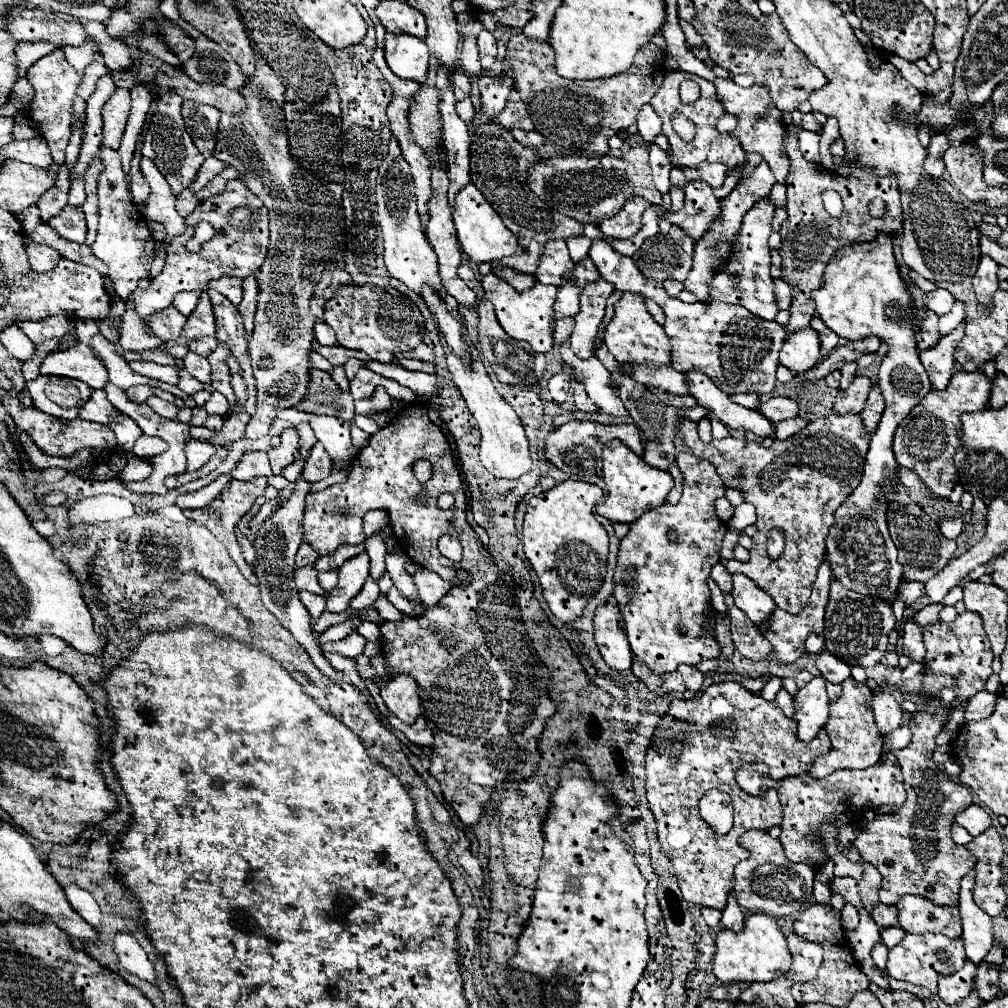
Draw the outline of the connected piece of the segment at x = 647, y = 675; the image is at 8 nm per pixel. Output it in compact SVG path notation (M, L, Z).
M633 656L633 666L631 666L633 674L637 678L641 678L647 688L659 696L667 694L667 692L683 692L685 690L685 684L683 684L683 678L681 674L675 670L675 672L669 672L669 674L655 674L651 672L649 668L645 668L645 664L641 664L641 660L637 660L637 656Z

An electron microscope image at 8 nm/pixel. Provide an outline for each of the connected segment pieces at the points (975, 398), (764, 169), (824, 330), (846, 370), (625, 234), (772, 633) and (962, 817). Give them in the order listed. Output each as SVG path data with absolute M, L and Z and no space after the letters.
M957 372L949 386L939 392L931 390L921 404L917 404L909 418L899 424L893 438L893 452L899 466L913 470L915 474L929 474L925 484L933 490L953 490L957 484L957 468L953 464L955 450L961 446L959 438L959 414L965 410L985 410L991 392L991 380L983 372Z
M761 162L749 176L745 176L745 180L741 180L741 184L737 184L737 188L733 188L733 192L727 198L723 198L721 216L711 224L709 232L701 240L695 242L693 268L689 272L689 278L693 278L693 292L697 292L699 302L703 302L703 304L711 302L709 280L713 280L715 268L721 268L721 264L725 264L725 260L729 260L729 248L733 248L733 236L737 236L737 232L741 230L741 220L743 220L745 212L749 212L749 208L753 208L753 204L757 204L757 200L767 198L773 184L775 184L773 172L769 170L769 166L765 162Z
M817 316L811 320L811 328L819 334L819 340L821 340L821 356L823 358L829 356L829 352L839 346L839 336L833 334Z
M847 362L847 364L841 368L841 374L843 374L843 378L841 378L841 388L847 388L847 386L853 382L853 378L857 376L857 364L855 364L855 362Z
M633 196L625 202L625 206L617 212L617 216L613 218L607 218L599 224L601 232L605 236L611 236L611 238L619 238L619 240L625 240L625 238L631 238L639 228L641 228L641 216L643 212L649 208L651 204L641 198L641 196Z
M825 560L817 572L817 580L813 584L813 592L811 592L811 600L809 604L801 610L801 614L793 616L793 614L785 614L779 608L773 612L769 626L765 628L763 636L773 644L773 656L777 660L781 660L783 664L787 662L795 662L803 652L805 652L805 640L809 634L821 634L823 632L823 612L825 612L825 604L827 604L827 596L829 596L829 584L831 584L831 570L829 570L829 562Z
M973 804L965 812L957 814L957 824L963 826L971 836L979 836L991 826L991 816L985 812L985 808Z

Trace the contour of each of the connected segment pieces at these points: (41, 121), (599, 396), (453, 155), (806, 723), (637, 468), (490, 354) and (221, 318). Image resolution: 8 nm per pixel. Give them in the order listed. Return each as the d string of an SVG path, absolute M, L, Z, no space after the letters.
M57 48L55 52L39 58L27 70L27 78L31 80L31 86L33 86L33 104L31 104L31 110L29 110L31 122L39 130L39 134L47 140L51 154L53 154L53 162L61 166L65 162L65 146L67 146L69 136L71 136L73 98L75 98L75 92L77 92L77 86L79 86L83 74L69 68L61 48Z
M563 342L559 346L559 354L561 354L563 362L569 364L575 370L577 380L585 384L587 394L591 396L591 400L603 412L613 414L613 416L625 416L627 414L625 406L621 404L621 398L617 396L617 392L609 384L609 380L611 380L609 370L599 362L597 356L591 356L587 360L581 360L581 358L577 358L571 352L571 344L569 342Z
M441 68L437 74L437 90L443 96L439 104L441 118L443 118L443 145L447 152L447 174L449 174L449 190L447 200L453 204L455 194L469 184L470 172L470 146L471 136L467 124L455 112L455 96L451 88L451 78Z
M815 676L795 696L793 720L797 722L797 740L809 742L825 726L829 714L829 698L825 692L825 678Z
M611 440L603 448L601 458L603 458L603 480L607 484L609 496L603 504L597 506L597 514L611 522L625 522L625 524L635 522L645 512L661 506L673 488L673 478L669 472L663 472L663 470L657 470L657 468L645 464L645 460L641 456L631 452L619 440Z
M461 254L461 264L459 264L459 276L473 288L473 292L477 294L477 304L475 304L475 310L479 314L479 328L477 328L477 334L479 334L479 346L481 346L481 354L483 358L491 364L497 380L501 384L509 384L509 386L531 386L535 384L543 372L545 372L545 366L547 366L547 360L543 354L535 352L531 348L531 344L525 344L525 342L517 342L513 340L511 336L507 336L501 328L501 324L497 322L495 318L495 312L493 312L493 304L485 300L485 294L483 294L483 288L477 280L477 276L473 274L473 270L469 268L469 258L465 254Z
M207 290L211 304L213 304L213 312L217 318L217 338L223 340L231 354L239 360L241 368L243 368L243 378L247 382L247 402L245 402L245 410L249 414L253 414L253 408L257 404L257 396L255 396L255 378L251 372L251 358L247 352L247 336L243 330L243 318L239 314L239 310L235 308L235 304L231 304L223 294L219 294L217 290Z

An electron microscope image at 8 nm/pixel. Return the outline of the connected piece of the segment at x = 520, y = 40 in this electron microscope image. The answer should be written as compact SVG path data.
M657 32L651 42L641 46L627 72L599 80L567 80L555 72L555 58L549 42L531 42L523 34L513 34L507 44L507 60L503 62L499 76L511 72L513 86L519 88L523 102L535 102L539 108L539 122L535 122L535 130L545 140L551 140L563 148L609 154L609 138L635 124L635 116L641 106L647 104L663 84L665 54L665 38Z

